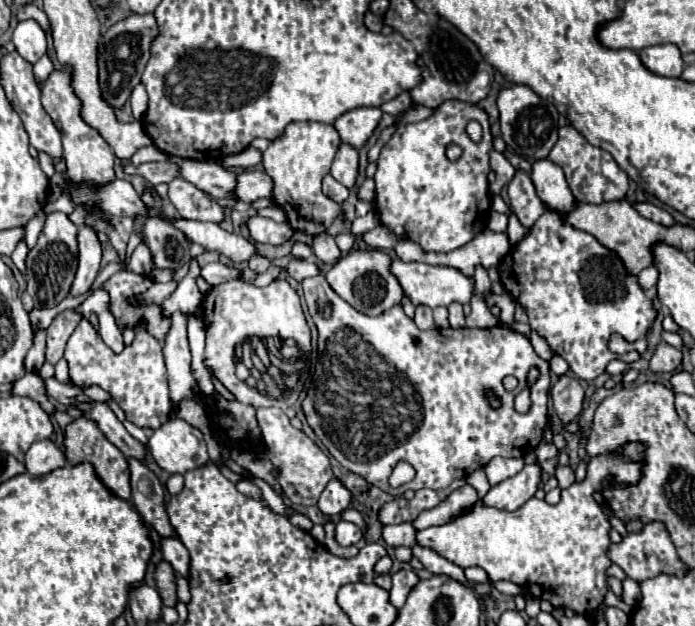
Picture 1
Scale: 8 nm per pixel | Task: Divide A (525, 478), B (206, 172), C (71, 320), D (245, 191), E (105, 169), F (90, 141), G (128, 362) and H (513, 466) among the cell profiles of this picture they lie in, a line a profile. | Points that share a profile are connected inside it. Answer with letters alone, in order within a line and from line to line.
A
B
C
D
E F
G
H

